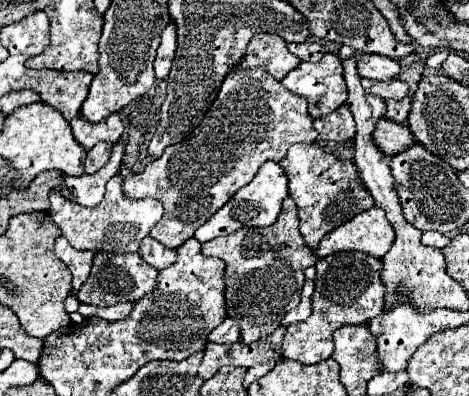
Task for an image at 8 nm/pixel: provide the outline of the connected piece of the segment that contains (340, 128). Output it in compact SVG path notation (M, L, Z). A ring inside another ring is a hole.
M346 104L328 116L316 118L314 128L318 130L318 138L334 140L334 142L352 140L356 134L356 122L354 122L354 116L350 114Z

